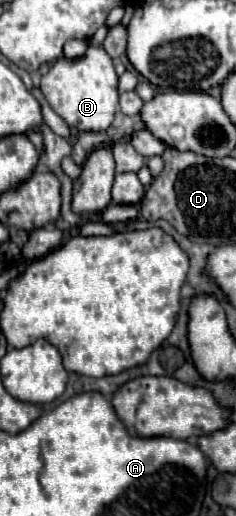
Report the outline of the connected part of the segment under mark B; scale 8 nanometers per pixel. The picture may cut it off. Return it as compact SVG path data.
M88 46L82 58L58 58L42 76L40 90L52 110L62 116L68 126L74 126L84 132L106 130L112 124L118 108L118 76L114 72L112 58L102 46Z

